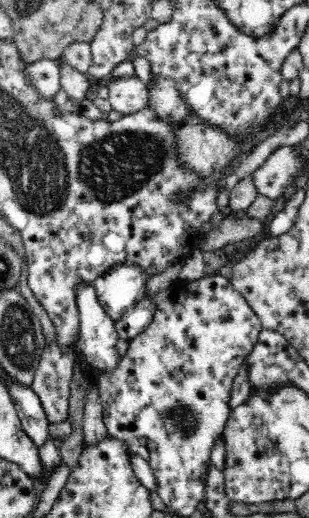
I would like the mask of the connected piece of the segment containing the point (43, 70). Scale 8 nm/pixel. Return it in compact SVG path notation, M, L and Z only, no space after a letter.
M22 59L22 71L30 87L45 101L53 101L61 91L59 66L56 60L27 61Z

